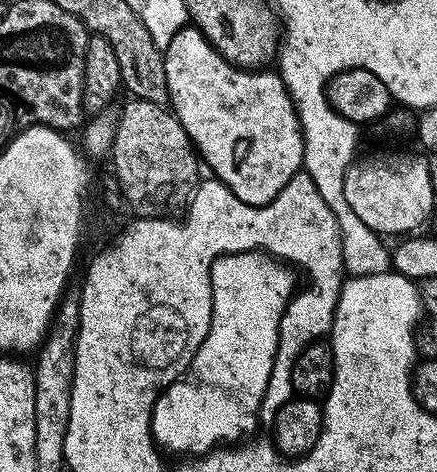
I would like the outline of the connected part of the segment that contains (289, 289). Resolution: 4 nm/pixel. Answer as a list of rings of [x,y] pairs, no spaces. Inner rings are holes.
[[[231,251],[210,264],[212,307],[208,335],[204,335],[186,372],[162,390],[150,416],[150,433],[159,450],[167,454],[201,455],[227,443],[241,442],[255,432],[253,429],[260,425],[264,391],[274,370],[280,319],[296,292],[293,272],[289,264],[262,251]]]

